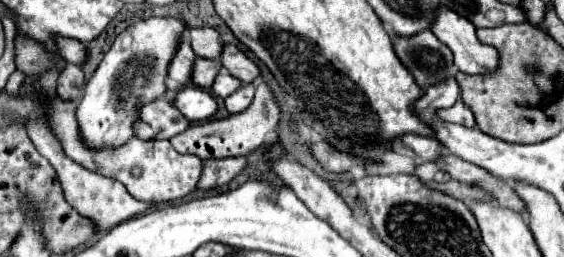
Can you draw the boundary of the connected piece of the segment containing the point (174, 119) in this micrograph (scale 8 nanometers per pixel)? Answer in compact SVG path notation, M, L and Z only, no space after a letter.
M164 99L146 103L140 111L140 119L154 129L156 139L172 139L190 125L188 119L172 103Z

